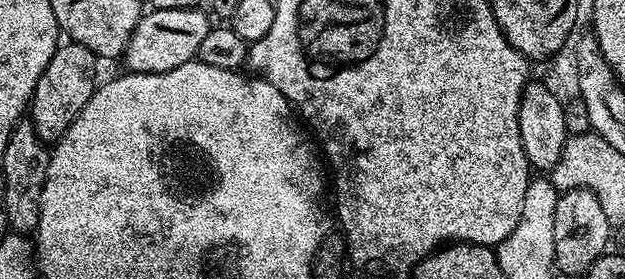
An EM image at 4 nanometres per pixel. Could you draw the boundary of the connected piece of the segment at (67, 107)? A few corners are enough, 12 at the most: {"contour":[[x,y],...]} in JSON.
{"contour":[[60,44],[29,104],[42,141],[55,143],[97,86],[97,58]]}

